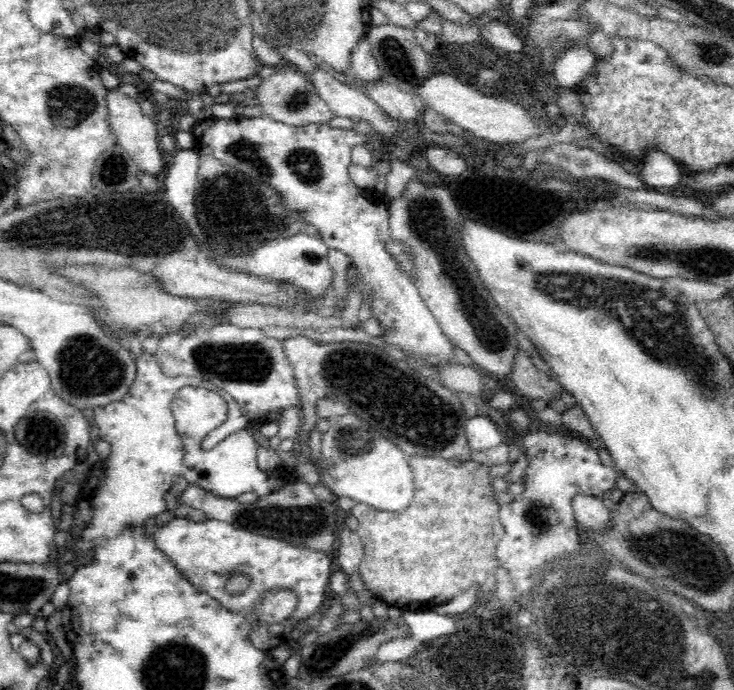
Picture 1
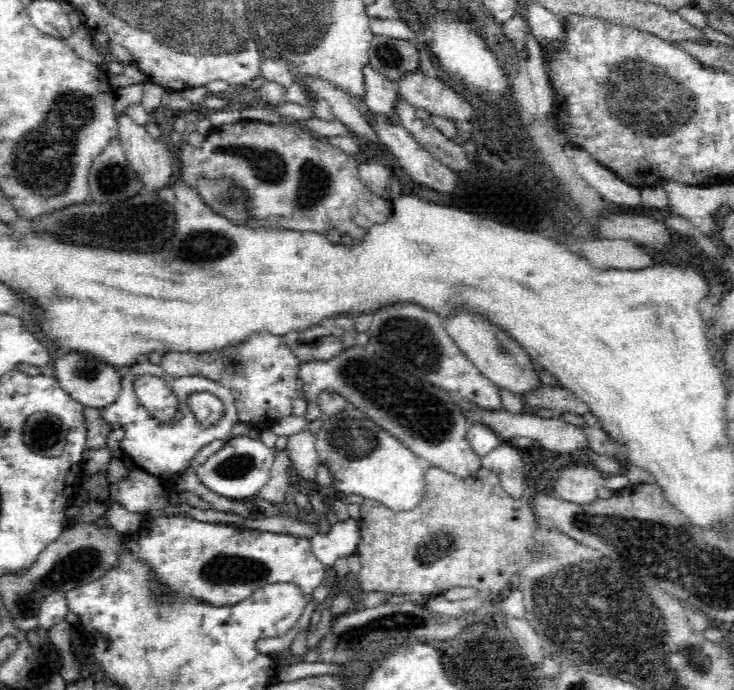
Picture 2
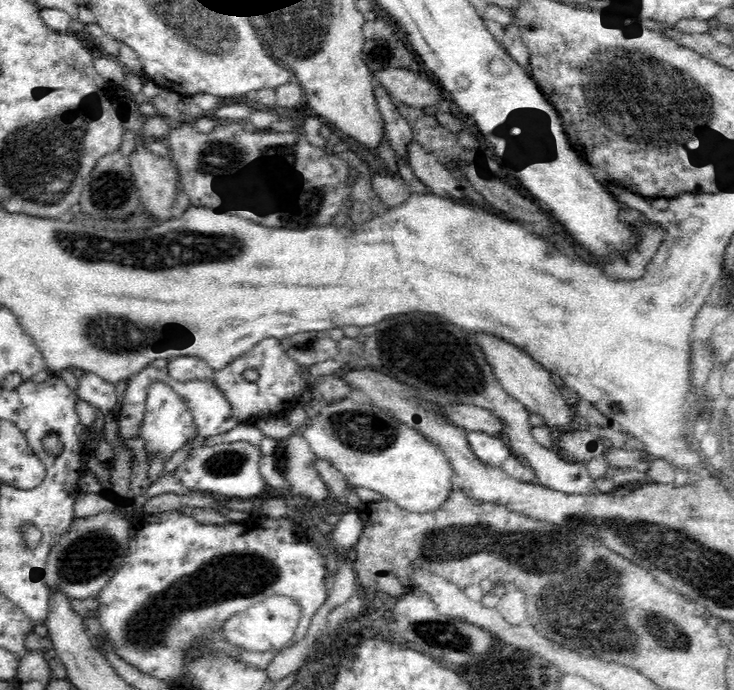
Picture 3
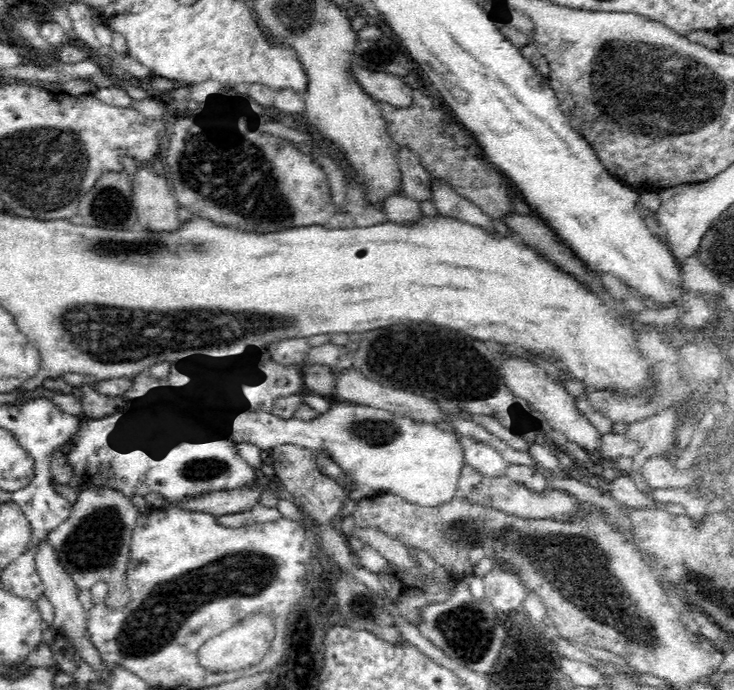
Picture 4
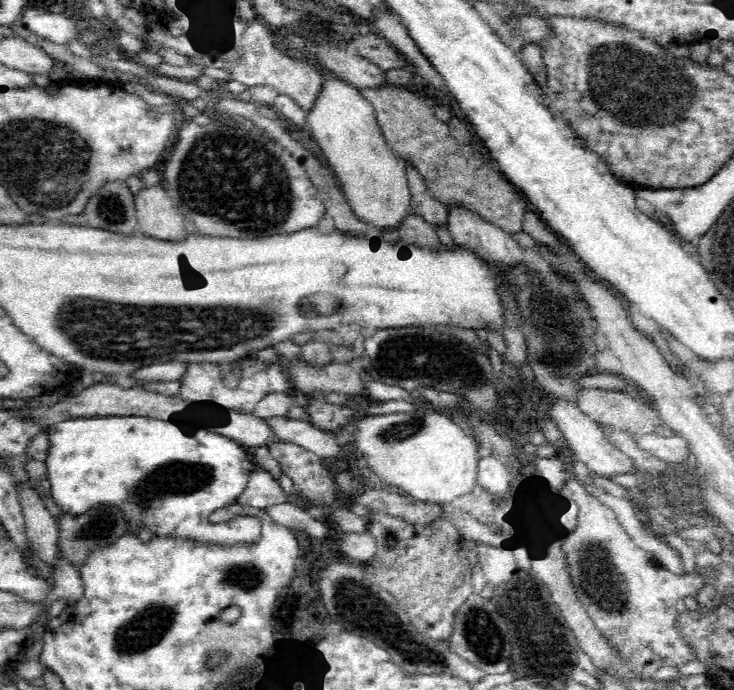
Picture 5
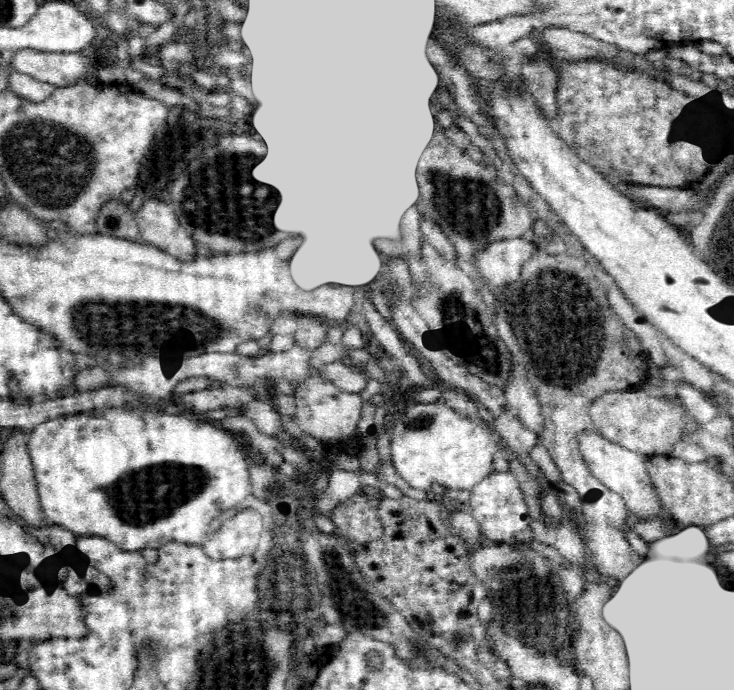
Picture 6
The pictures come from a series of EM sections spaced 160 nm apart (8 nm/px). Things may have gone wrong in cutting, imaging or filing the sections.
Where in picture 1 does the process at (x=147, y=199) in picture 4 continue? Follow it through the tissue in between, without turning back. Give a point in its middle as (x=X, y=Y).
(x=134, y=131)

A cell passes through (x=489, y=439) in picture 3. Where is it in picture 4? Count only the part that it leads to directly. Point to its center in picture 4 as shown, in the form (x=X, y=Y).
(x=487, y=461)

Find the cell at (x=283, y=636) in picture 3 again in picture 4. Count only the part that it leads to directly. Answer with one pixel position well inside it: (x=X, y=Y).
(x=245, y=647)

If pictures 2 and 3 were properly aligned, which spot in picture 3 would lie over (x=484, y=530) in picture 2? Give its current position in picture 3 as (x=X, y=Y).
(x=484, y=534)

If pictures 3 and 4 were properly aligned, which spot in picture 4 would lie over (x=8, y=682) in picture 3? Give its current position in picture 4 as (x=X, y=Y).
(x=14, y=682)

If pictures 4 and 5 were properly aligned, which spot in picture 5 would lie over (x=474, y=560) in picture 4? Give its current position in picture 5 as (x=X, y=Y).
(x=479, y=559)

